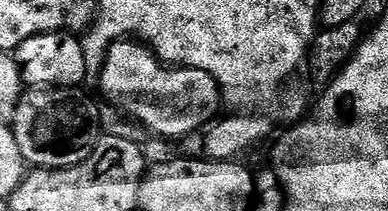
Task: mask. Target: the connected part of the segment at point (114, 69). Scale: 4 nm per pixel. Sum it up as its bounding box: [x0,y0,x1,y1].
[98,38,222,138]

